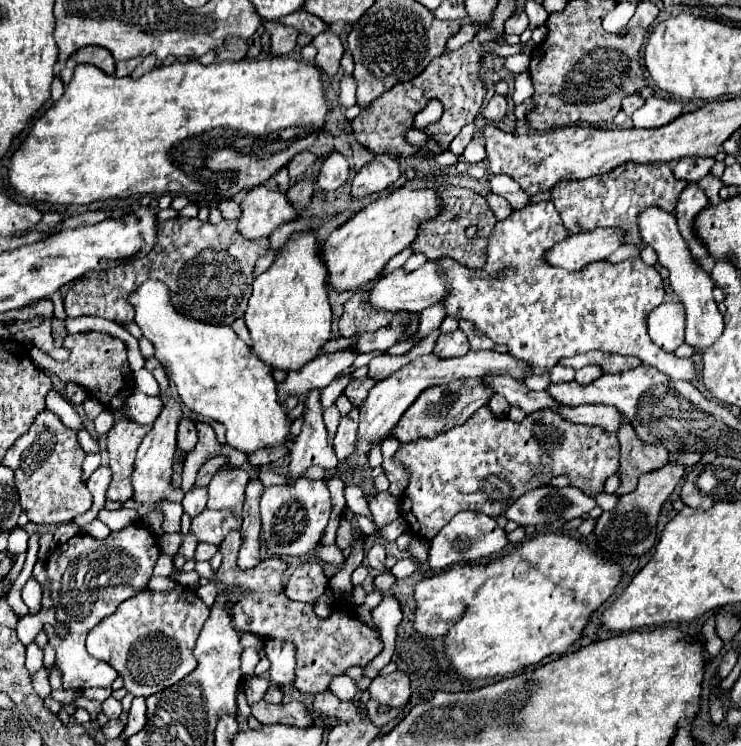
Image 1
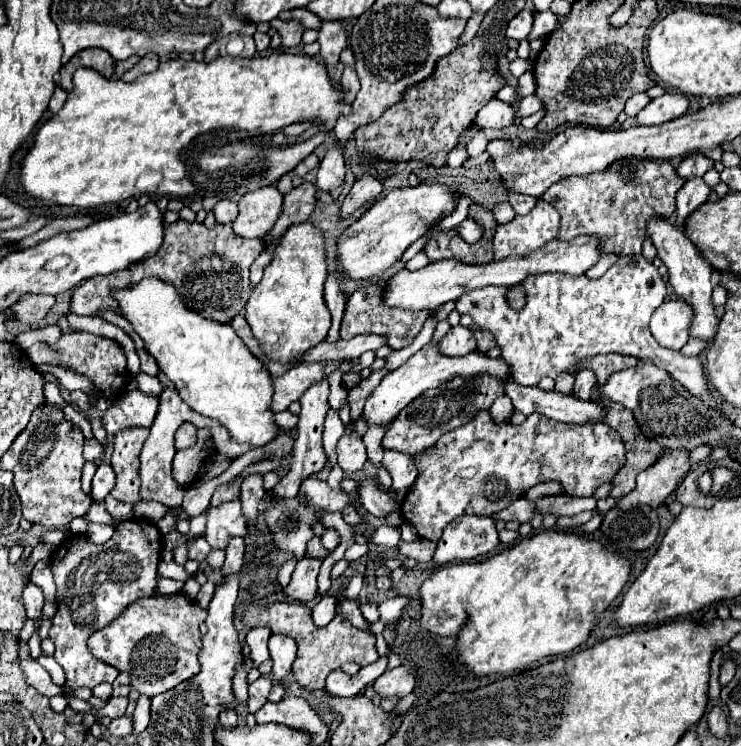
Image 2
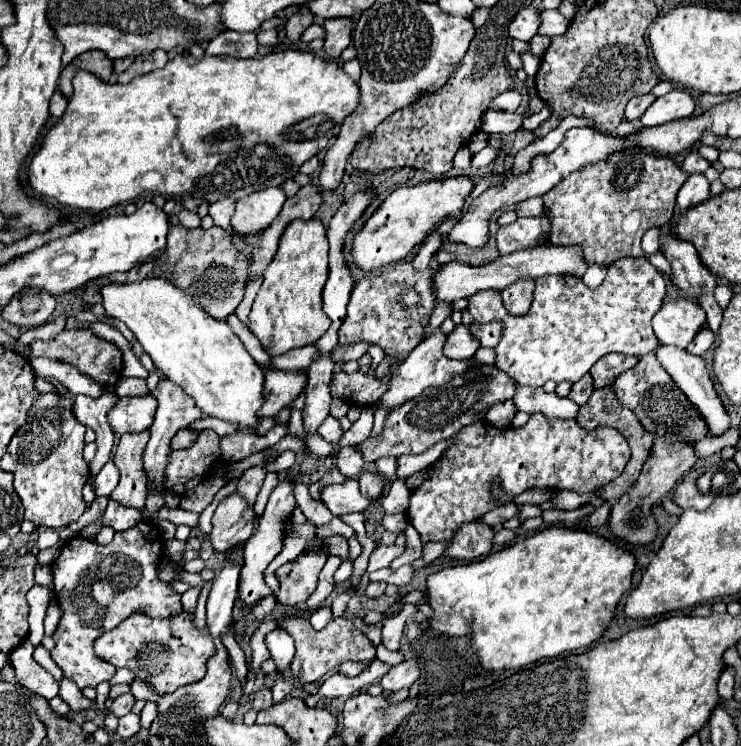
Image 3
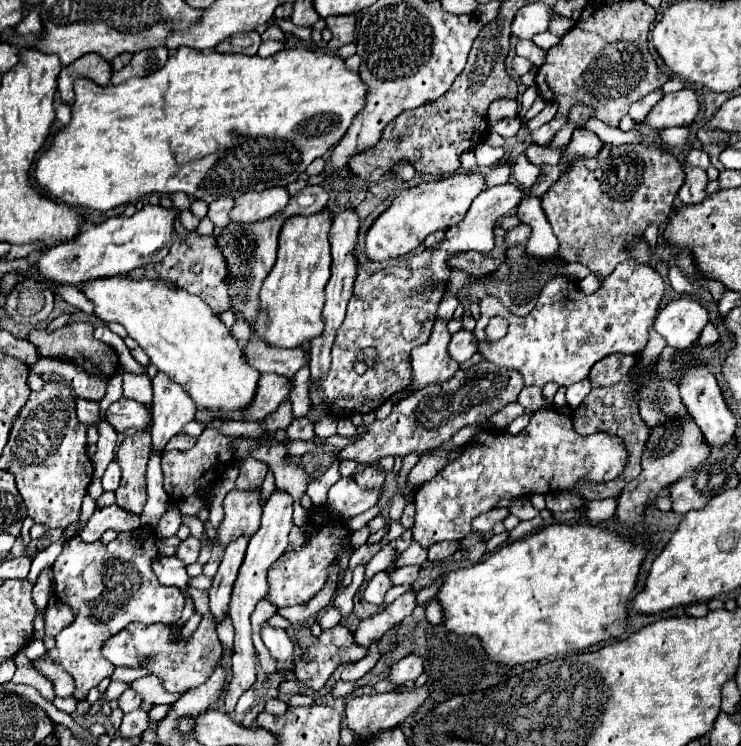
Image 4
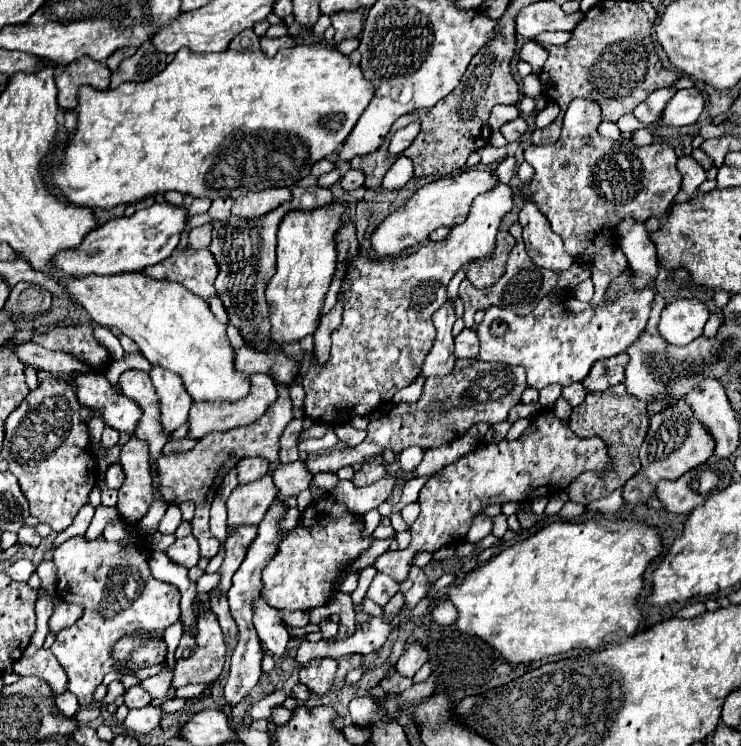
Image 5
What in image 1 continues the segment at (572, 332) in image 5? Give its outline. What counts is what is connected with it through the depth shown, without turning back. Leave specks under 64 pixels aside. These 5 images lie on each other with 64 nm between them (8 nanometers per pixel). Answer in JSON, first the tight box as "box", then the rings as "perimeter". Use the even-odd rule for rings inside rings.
{"box":[440,202,694,382],"perimeter":[[[550,202],[532,204],[524,212],[512,212],[506,220],[496,222],[488,240],[488,260],[480,270],[486,278],[472,278],[472,270],[462,264],[440,260],[440,270],[450,284],[450,296],[444,300],[448,316],[466,318],[496,344],[506,344],[508,354],[526,362],[532,374],[548,372],[562,358],[602,350],[636,356],[672,380],[694,382],[694,360],[664,352],[650,340],[646,330],[650,310],[664,300],[664,284],[658,270],[640,258],[628,258],[618,264],[596,262],[584,272],[568,272],[544,264],[544,252],[566,236],[560,214]]]}

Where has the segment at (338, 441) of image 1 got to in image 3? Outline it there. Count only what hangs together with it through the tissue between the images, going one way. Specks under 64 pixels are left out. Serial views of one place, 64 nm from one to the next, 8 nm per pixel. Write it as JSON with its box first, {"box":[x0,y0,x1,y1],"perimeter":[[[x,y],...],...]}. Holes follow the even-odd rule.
{"box":[338,446,362,478],"perimeter":[[[346,446],[340,450],[338,454],[338,470],[346,476],[346,478],[356,478],[362,470],[362,456],[360,452],[356,452],[352,446]]]}

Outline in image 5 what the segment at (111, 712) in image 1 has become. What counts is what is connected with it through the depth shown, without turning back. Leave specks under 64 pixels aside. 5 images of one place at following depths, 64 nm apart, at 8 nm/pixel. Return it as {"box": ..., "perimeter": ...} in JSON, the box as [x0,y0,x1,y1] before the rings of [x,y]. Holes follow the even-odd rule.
{"box":[124,686,152,708],"perimeter":[[[134,686],[134,688],[126,690],[126,694],[124,694],[124,704],[128,708],[144,708],[150,704],[150,700],[152,700],[152,696],[142,686]]]}

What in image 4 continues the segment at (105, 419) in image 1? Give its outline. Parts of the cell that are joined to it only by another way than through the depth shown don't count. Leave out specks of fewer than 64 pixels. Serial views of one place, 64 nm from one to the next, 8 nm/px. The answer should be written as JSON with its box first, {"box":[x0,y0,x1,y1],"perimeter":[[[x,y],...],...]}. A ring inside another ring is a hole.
{"box":[106,398,152,436],"perimeter":[[[120,398],[106,410],[106,420],[116,432],[132,436],[136,432],[142,432],[150,424],[152,414],[144,404],[130,398]]]}

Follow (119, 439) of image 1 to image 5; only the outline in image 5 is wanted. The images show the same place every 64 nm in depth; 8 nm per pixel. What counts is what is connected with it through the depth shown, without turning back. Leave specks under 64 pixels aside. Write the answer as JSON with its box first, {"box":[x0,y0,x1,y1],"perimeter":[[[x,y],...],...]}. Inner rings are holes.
{"box":[116,438,154,524],"perimeter":[[[130,438],[130,442],[122,446],[120,464],[124,468],[126,480],[118,490],[116,508],[122,520],[128,524],[138,524],[154,500],[148,444],[144,444],[144,440]]]}

